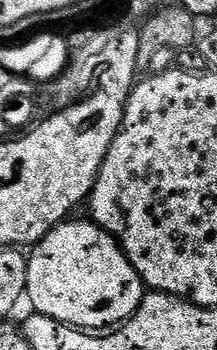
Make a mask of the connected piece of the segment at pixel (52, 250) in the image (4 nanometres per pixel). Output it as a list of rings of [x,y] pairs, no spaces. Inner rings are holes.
[[[75,218],[58,223],[42,241],[30,248],[27,255],[26,302],[31,302],[30,310],[34,314],[56,319],[69,327],[111,329],[122,325],[141,305],[145,294],[143,278],[119,246],[118,239],[113,238],[104,227],[98,227],[94,221]]]

